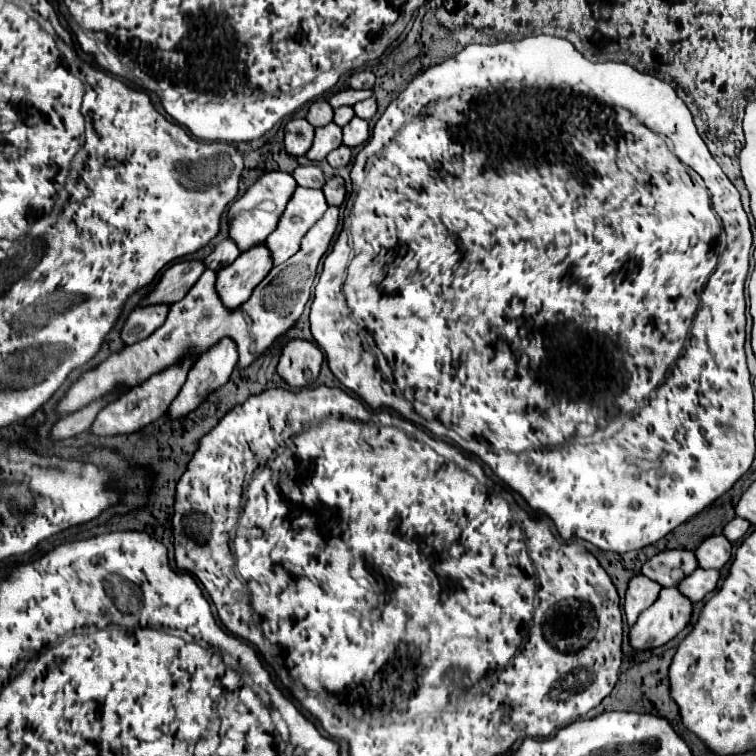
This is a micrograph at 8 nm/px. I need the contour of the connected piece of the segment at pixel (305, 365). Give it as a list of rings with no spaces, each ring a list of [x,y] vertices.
[[[291,339],[281,353],[277,371],[291,387],[311,385],[321,369],[323,353],[321,349],[305,339]]]

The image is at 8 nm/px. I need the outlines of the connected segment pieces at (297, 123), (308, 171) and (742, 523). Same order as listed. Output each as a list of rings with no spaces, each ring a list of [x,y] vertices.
[[[293,117],[285,123],[285,149],[289,155],[305,155],[311,147],[315,127],[305,117]]]
[[[299,165],[295,171],[293,171],[293,177],[297,181],[297,185],[301,187],[315,187],[315,189],[321,189],[325,185],[325,173],[317,167],[317,165]]]
[[[735,517],[733,521],[729,521],[727,525],[725,525],[725,529],[723,529],[723,535],[727,537],[727,539],[731,539],[731,541],[737,541],[737,539],[741,539],[743,535],[745,535],[745,531],[749,529],[749,521],[747,519],[741,519],[741,517]]]

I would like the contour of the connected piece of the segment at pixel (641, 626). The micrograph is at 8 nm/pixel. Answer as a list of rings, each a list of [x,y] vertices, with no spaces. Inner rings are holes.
[[[677,587],[661,589],[659,599],[645,609],[631,627],[631,645],[635,649],[653,649],[681,633],[693,615],[691,599],[685,599]]]

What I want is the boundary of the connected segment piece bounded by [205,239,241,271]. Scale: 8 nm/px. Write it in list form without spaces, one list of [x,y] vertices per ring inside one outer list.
[[[225,239],[225,241],[221,241],[221,243],[215,247],[215,251],[205,259],[205,265],[207,265],[209,269],[219,271],[221,267],[233,263],[233,261],[239,257],[239,253],[241,253],[239,247],[233,245],[231,239]]]

